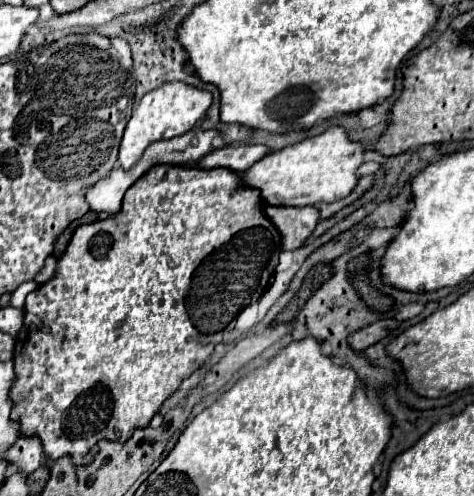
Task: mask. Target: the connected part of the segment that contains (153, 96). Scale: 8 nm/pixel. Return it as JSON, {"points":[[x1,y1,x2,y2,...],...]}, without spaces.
{"points":[[165,83,153,91,149,91,141,103,137,105,137,109,133,111,125,133,123,133,123,141,119,145,119,167,121,169,131,169,135,165,135,161,141,157,141,153,155,141,161,139,173,139,179,137,187,131,191,131,197,121,205,115,205,111,211,105,211,93,203,91,203,89,195,89,191,85,181,85,181,83]]}

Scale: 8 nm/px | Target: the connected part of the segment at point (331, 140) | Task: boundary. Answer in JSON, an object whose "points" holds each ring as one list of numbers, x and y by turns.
{"points":[[329,127,325,133,287,145,253,163,241,181,245,187,259,189,265,205,305,207,317,203,333,203,347,197,357,183,357,169,363,163,363,145,349,141,343,127]]}

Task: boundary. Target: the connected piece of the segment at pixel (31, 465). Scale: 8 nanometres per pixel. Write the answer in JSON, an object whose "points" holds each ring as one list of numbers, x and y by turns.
{"points":[[19,437,5,455,9,465,17,465,17,469,25,475,43,465,43,447,37,437]]}

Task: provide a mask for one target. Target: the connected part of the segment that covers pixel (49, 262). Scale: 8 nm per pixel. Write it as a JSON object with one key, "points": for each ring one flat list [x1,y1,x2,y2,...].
{"points":[[49,255,49,259,45,259,43,269,37,273,35,281,37,281,37,283,45,283,45,281,49,281,49,279,55,275,55,265,57,265,57,259,55,259,53,255]]}

